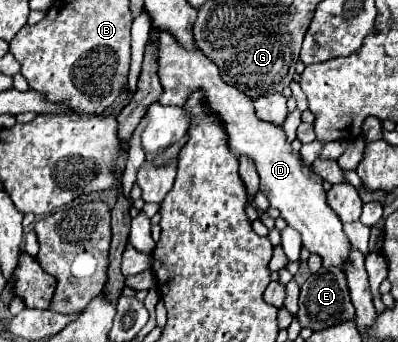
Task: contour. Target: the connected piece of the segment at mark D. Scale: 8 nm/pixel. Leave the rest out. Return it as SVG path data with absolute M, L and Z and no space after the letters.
M160 31L158 43L160 43L158 77L164 87L164 93L158 103L182 107L194 89L202 89L210 109L226 125L230 149L234 153L246 155L254 161L258 175L260 175L260 191L268 197L270 207L278 209L282 213L282 217L286 219L286 223L302 235L302 243L310 253L318 253L322 257L324 267L332 267L332 265L342 267L348 257L348 251L350 251L350 241L348 241L346 233L342 231L342 221L328 207L322 179L312 169L312 165L304 163L299 157L299 153L295 153L291 144L286 140L282 126L274 125L270 121L262 121L254 113L252 97L248 97L246 93L240 93L236 87L224 83L218 67L208 57L204 57L204 53L182 49L174 41L174 37L166 31Z

